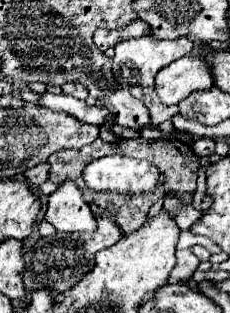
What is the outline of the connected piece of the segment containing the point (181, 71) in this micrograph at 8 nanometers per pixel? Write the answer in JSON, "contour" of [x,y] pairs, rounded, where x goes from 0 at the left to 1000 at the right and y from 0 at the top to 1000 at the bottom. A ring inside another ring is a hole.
{"contour":[[[800,179],[704,217],[678,243],[678,288],[713,332],[774,332],[852,288],[913,288],[930,249],[870,179]]]}

